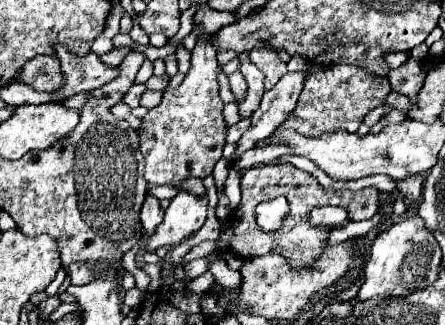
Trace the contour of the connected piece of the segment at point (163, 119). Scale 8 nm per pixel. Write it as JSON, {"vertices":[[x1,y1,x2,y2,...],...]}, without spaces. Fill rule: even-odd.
{"vertices":[[199,30,197,44,191,52,191,68,185,80,177,88,167,88,159,106,151,108,143,116,141,152,147,162,145,180,151,186,181,184,189,176,205,178,213,172,217,160,223,154,227,124,223,120,223,102,219,98,217,84,217,50,213,48,211,36]]}

